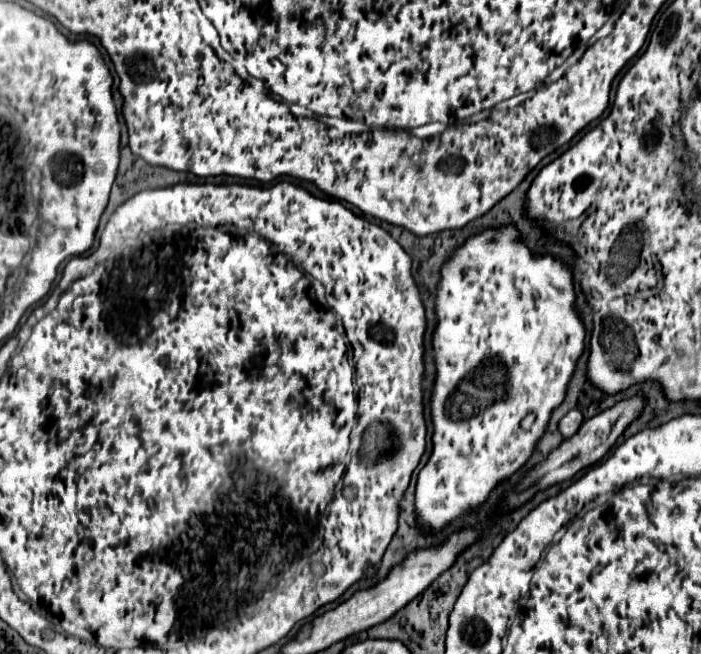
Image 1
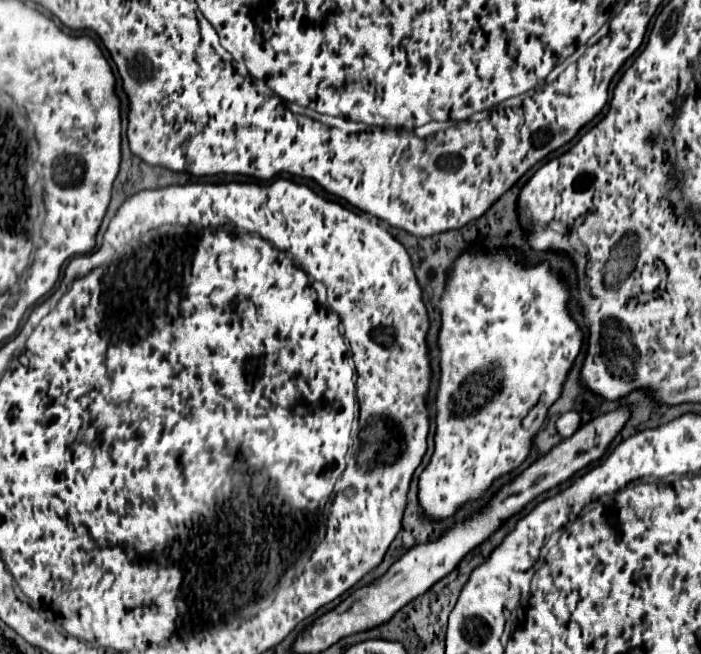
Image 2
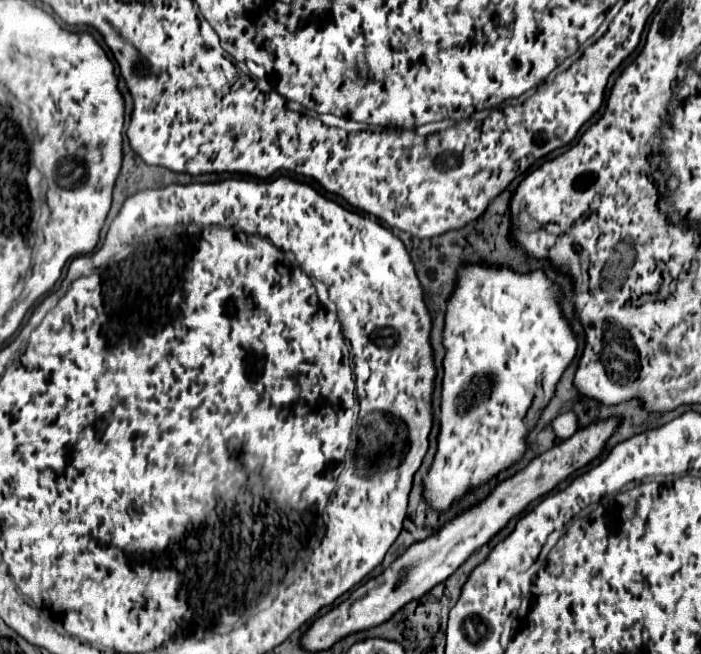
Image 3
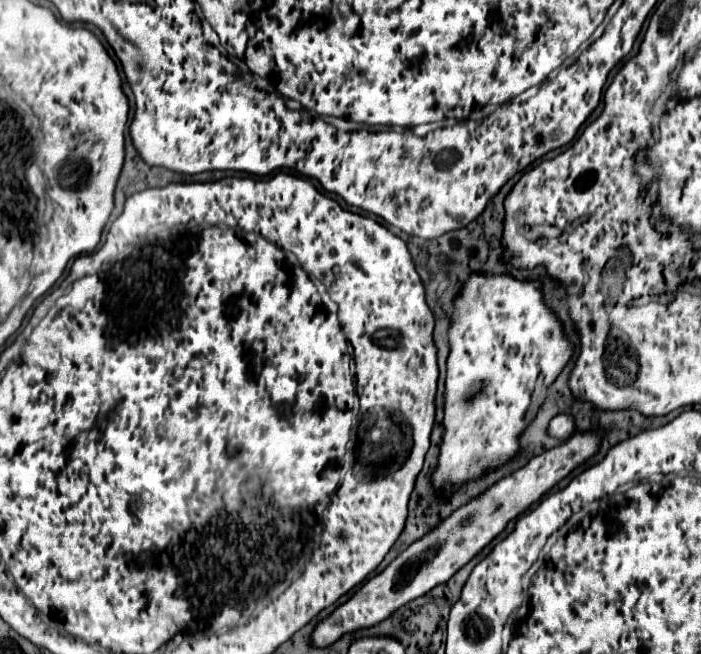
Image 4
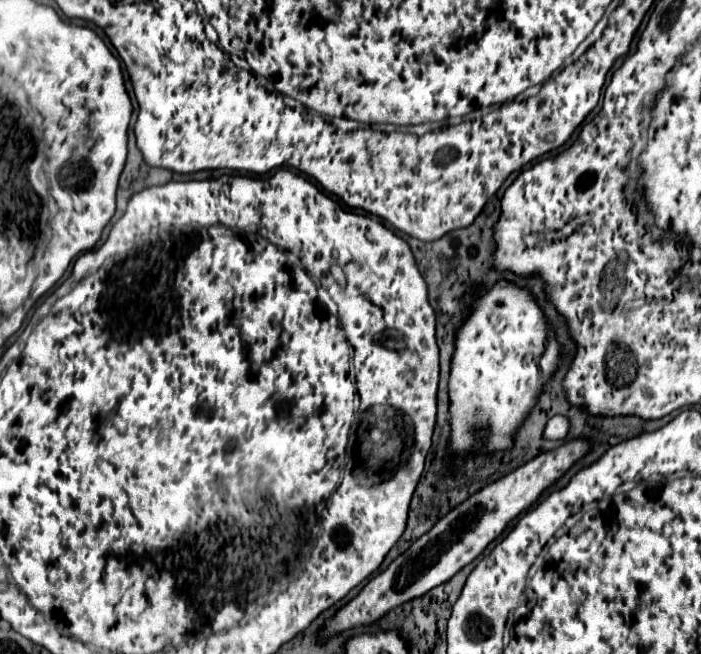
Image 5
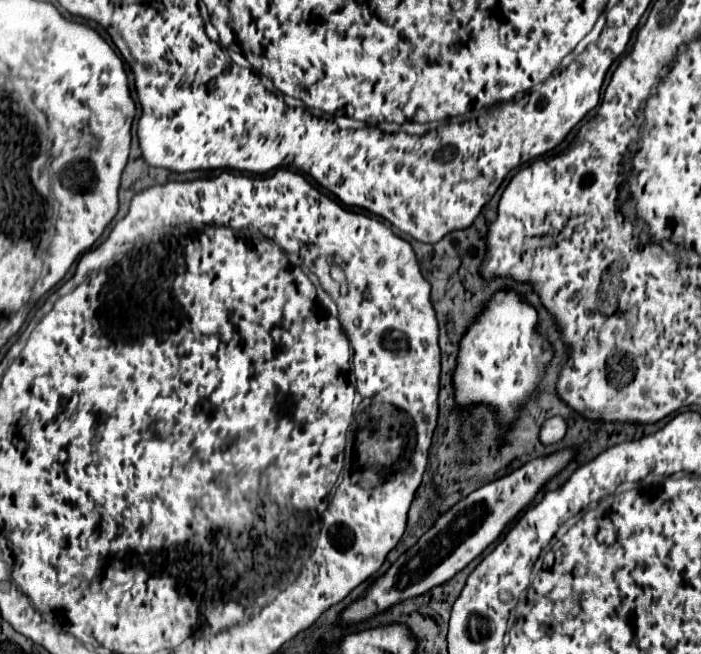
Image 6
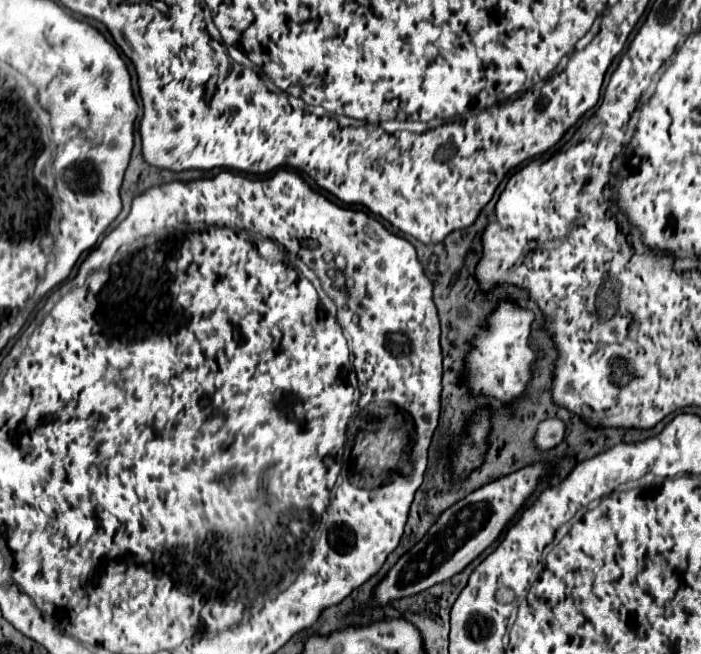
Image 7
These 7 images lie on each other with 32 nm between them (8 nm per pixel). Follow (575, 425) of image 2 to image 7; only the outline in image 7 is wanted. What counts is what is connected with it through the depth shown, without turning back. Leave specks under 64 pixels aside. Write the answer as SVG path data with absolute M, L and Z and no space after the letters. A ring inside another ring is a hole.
M548 418L548 420L542 420L538 424L538 430L534 434L534 446L536 450L552 450L554 446L558 446L564 438L564 422L558 420L558 418Z

